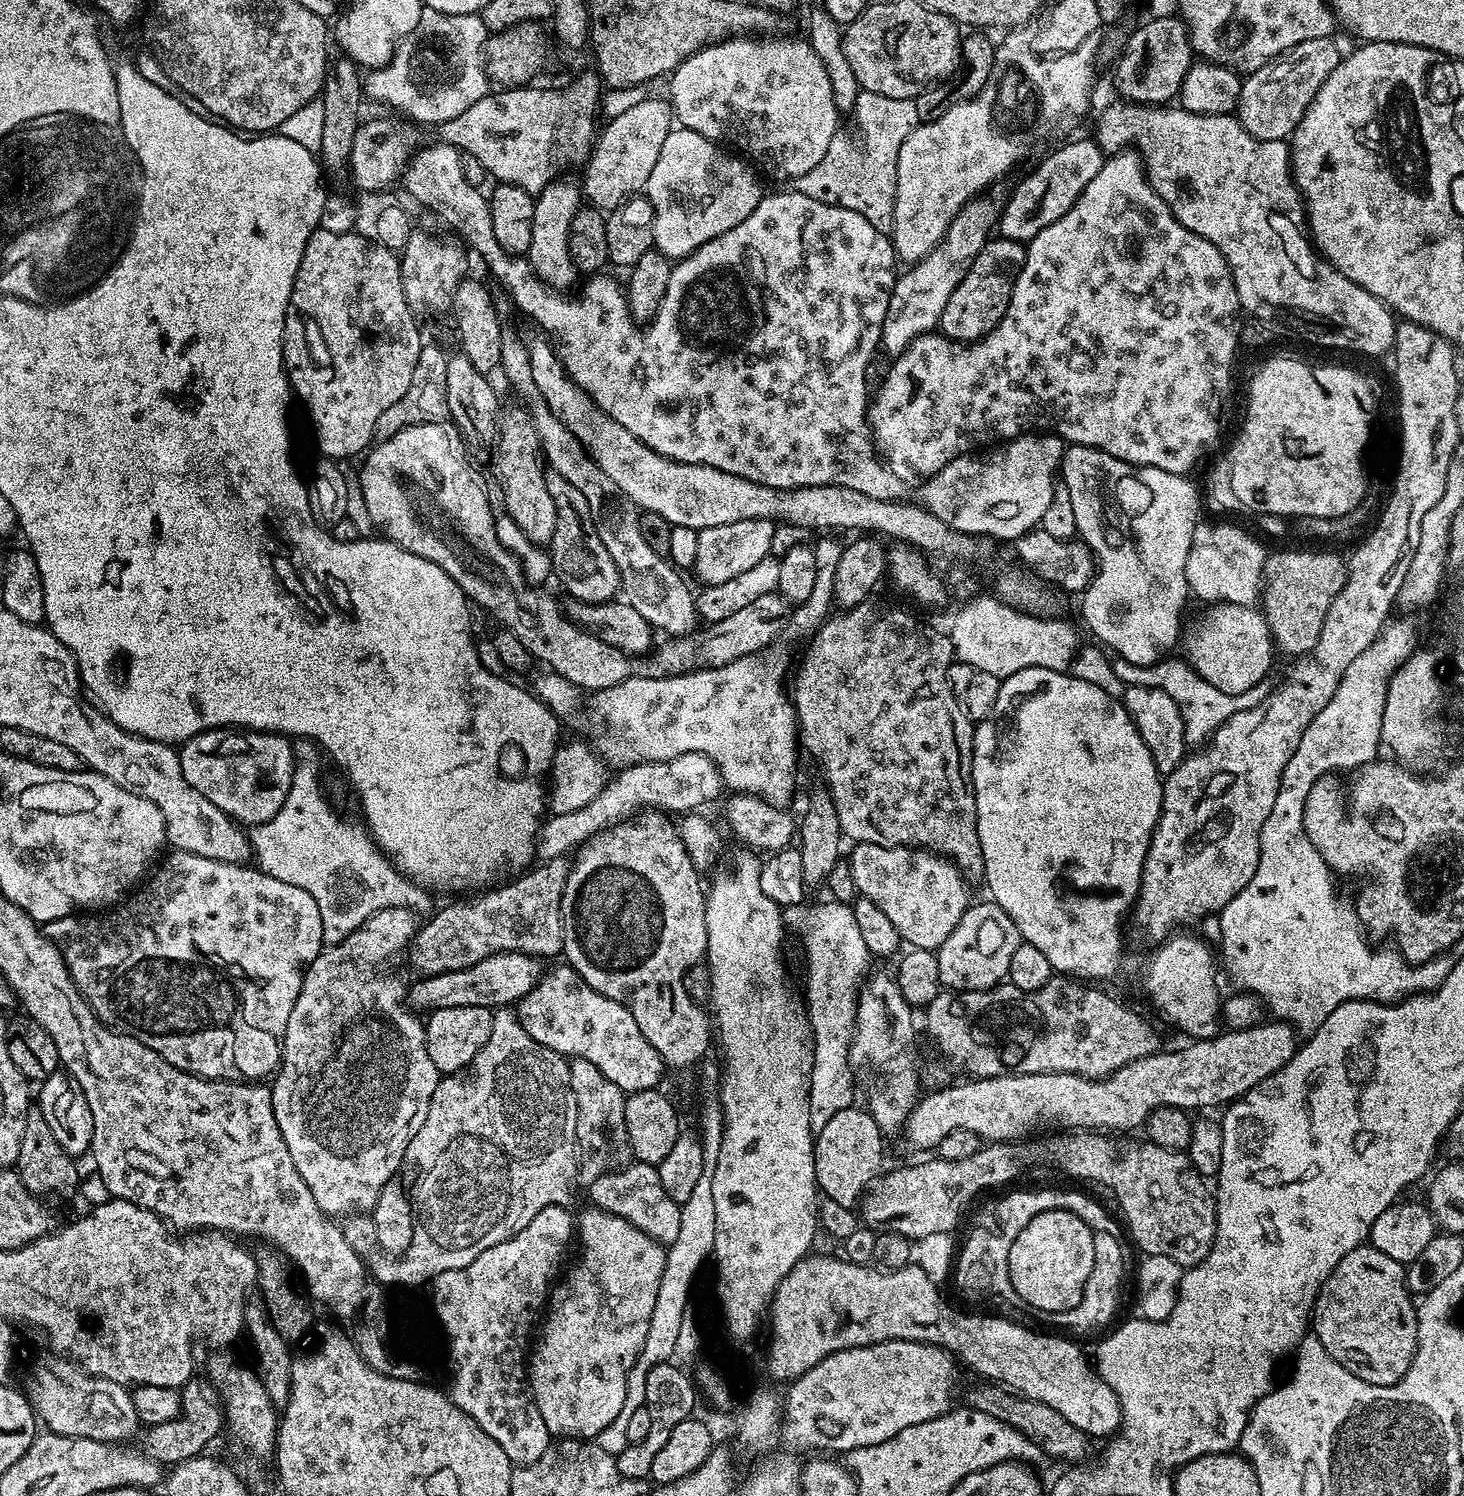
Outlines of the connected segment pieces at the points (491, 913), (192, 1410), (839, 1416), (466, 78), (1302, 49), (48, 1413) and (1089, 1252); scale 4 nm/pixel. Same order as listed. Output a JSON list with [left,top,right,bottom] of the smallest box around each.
[[410,858,570,976],[142,1382,226,1466],[779,1340,957,1454],[364,10,490,126],[1234,36,1342,141],[26,1354,142,1444],[1009,1208,1094,1312]]

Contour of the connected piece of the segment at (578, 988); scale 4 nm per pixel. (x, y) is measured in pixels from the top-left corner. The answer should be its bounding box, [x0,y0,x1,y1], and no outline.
[518,968,666,1094]

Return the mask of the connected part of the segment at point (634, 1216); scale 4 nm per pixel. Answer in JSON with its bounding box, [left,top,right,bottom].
[586,1161,680,1246]

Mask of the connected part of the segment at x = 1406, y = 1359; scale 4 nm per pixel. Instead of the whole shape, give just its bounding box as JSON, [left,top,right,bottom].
[1310,1246,1418,1386]

